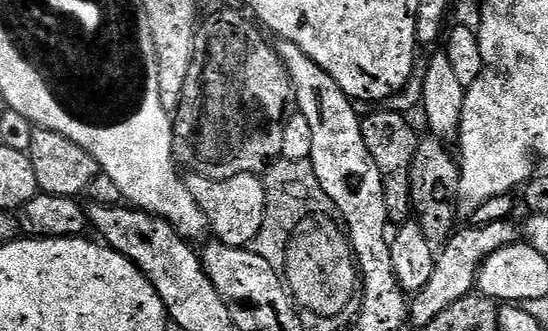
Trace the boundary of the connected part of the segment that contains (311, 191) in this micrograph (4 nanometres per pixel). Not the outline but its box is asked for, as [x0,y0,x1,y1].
[251,168,336,273]

